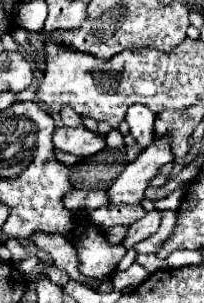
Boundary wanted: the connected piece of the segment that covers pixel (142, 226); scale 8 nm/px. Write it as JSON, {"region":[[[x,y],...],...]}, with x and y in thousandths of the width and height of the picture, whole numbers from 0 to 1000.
{"region":[[[755,693],[755,700],[725,700],[706,719],[667,726],[637,752],[627,752],[627,772],[618,772],[618,799],[608,812],[618,818],[657,818],[657,805],[735,785],[784,746],[784,693]]]}

